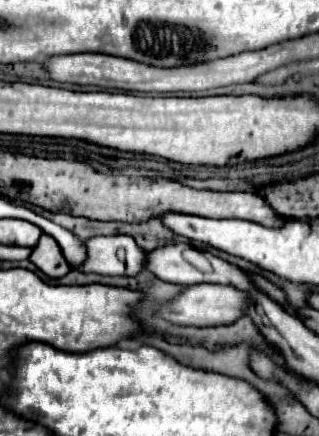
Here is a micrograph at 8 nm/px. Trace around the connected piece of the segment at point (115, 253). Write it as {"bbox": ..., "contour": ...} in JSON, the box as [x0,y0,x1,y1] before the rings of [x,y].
{"bbox":[77,236,145,276],"contour":[[[95,236],[83,244],[87,248],[87,258],[81,266],[77,266],[79,272],[103,276],[137,276],[143,270],[145,252],[139,250],[129,236]]]}

